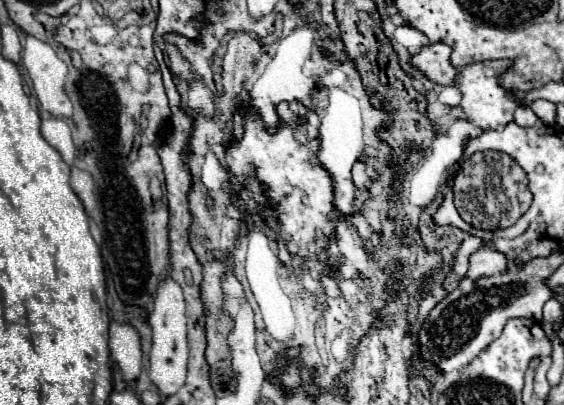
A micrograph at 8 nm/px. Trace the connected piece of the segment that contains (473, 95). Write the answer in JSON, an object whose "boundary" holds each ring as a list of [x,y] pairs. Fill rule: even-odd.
{"boundary":[[[498,59],[498,61],[482,61],[472,63],[460,71],[456,77],[456,85],[462,91],[462,103],[460,109],[466,113],[468,121],[482,129],[504,129],[504,125],[514,121],[514,111],[524,99],[522,91],[508,91],[500,85],[500,77],[510,69],[512,61]]]}

